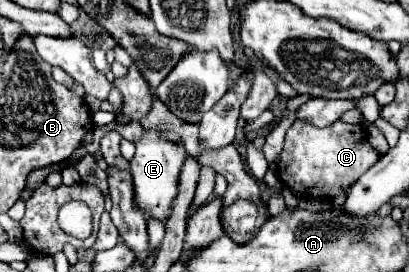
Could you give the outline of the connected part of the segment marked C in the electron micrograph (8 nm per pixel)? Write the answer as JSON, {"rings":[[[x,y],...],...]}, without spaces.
{"rings":[[[296,119],[286,132],[283,150],[277,160],[277,172],[283,186],[299,192],[303,198],[329,200],[347,194],[347,188],[379,160],[377,152],[365,138],[361,124],[345,124],[337,120],[327,128],[315,128]]]}

